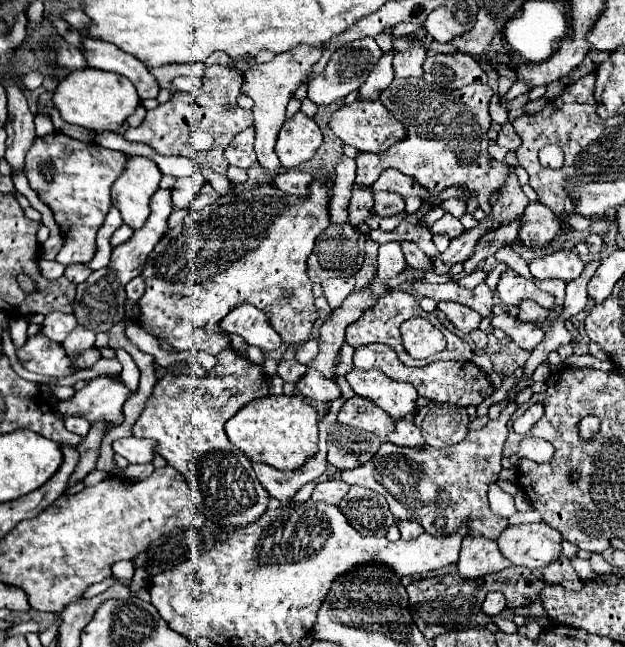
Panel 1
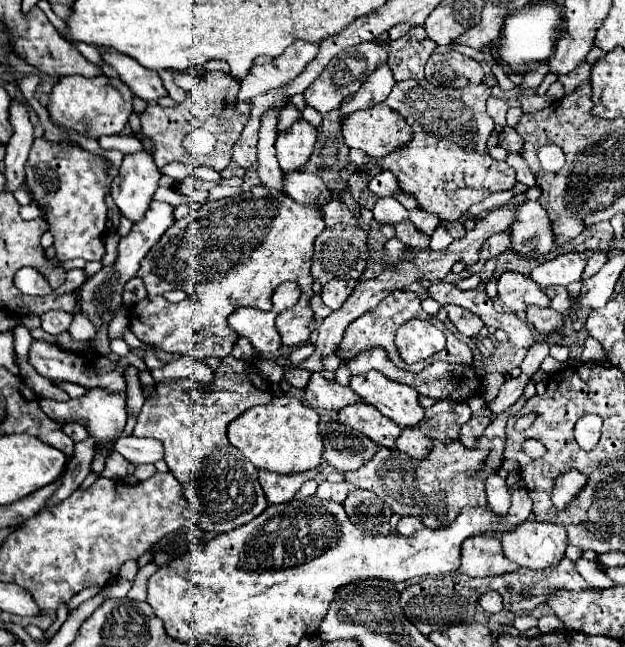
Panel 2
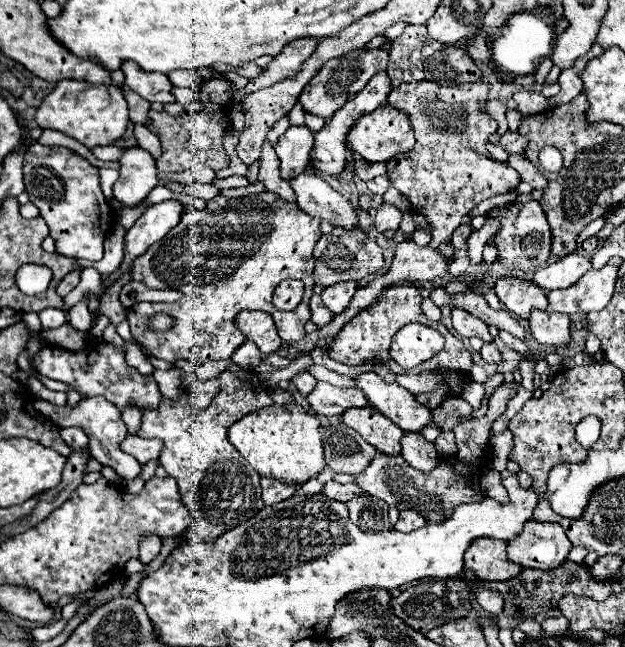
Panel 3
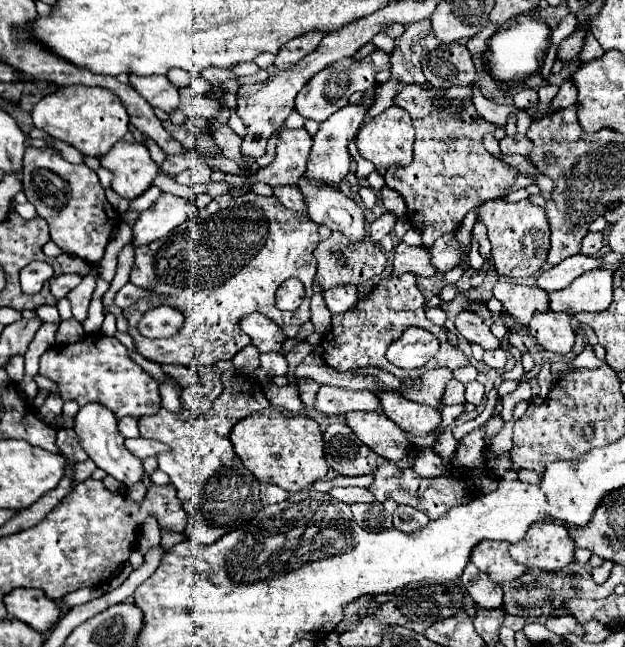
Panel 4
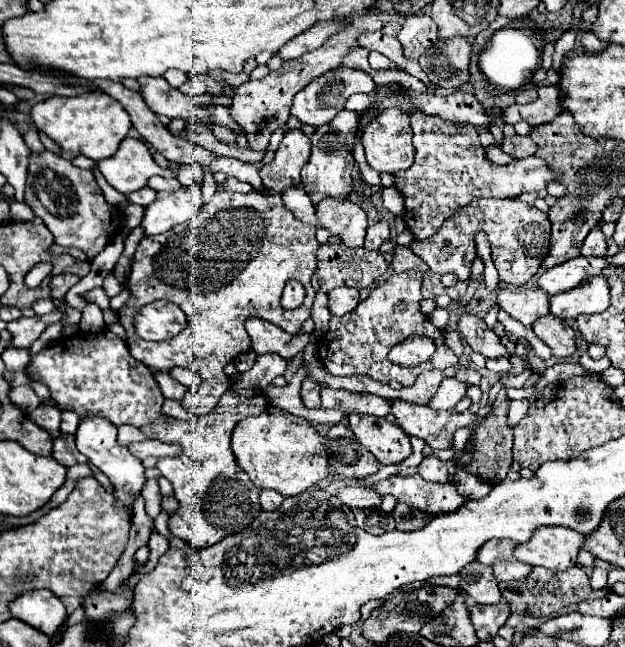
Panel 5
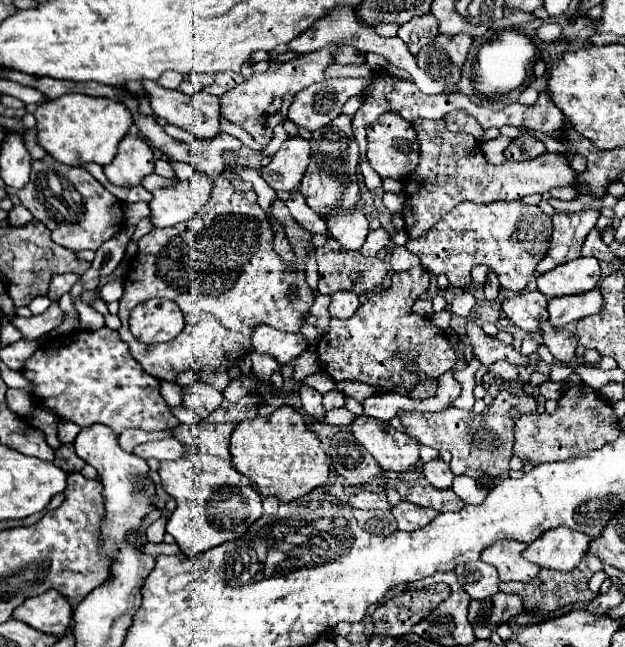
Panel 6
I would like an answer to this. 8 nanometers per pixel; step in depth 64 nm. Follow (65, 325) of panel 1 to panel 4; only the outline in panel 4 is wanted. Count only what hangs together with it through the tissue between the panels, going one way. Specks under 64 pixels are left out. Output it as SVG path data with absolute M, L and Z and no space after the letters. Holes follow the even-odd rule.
M44 304L44 306L40 306L38 310L36 310L36 314L38 314L38 318L42 320L42 322L52 322L52 324L58 324L62 318L60 318L60 314L58 314L58 308L56 306L48 306L48 304Z

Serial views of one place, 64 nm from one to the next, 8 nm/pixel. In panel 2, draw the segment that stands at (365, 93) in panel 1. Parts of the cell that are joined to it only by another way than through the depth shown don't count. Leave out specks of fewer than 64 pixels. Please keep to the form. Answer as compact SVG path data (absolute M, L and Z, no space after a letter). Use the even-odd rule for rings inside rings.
M382 62L372 74L370 78L360 86L358 94L354 94L354 98L350 102L344 102L340 106L340 118L344 118L348 112L356 112L356 110L364 110L370 108L378 102L386 100L386 94L390 94L394 82L392 82L392 70L388 66L388 62Z

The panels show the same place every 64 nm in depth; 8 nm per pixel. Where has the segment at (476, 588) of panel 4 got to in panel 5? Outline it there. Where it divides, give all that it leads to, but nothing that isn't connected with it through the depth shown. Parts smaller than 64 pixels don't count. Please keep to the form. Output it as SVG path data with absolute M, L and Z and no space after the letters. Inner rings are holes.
M470 562L460 570L460 588L468 592L468 596L482 606L496 604L502 600L498 582L494 580L492 570L488 566L482 566L478 562Z

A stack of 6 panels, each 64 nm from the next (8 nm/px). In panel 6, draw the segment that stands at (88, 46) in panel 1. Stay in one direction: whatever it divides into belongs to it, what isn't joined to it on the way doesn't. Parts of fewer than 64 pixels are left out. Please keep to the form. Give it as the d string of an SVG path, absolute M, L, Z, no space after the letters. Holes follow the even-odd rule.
M142 80L142 86L148 94L148 102L150 102L154 116L166 118L170 124L182 126L183 130L194 134L196 138L214 138L218 134L218 130L220 130L220 98L218 96L212 96L208 92L188 96L180 90L164 88L154 80Z

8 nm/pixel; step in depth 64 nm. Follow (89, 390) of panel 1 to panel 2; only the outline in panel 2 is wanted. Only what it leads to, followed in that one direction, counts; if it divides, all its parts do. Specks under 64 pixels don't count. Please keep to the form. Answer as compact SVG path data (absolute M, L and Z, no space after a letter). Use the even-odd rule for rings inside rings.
M90 388L86 390L84 396L68 400L68 402L54 402L54 400L42 400L42 410L46 410L46 414L50 414L50 418L54 418L56 422L82 422L88 432L98 440L110 440L110 438L118 438L118 434L122 432L124 424L126 424L126 392L106 392L104 388Z

